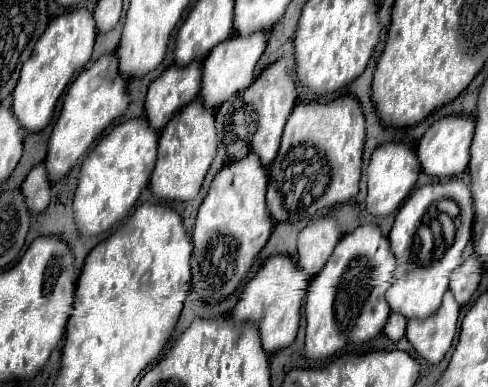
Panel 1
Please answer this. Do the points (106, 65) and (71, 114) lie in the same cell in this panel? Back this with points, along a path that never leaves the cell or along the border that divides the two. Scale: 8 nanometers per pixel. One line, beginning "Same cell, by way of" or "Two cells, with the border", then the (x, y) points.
Same cell, by way of (99, 96), (80, 114)

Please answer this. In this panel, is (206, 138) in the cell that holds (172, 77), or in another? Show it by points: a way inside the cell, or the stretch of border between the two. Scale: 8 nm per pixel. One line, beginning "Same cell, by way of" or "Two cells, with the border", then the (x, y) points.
Two cells, with the border (160, 133), (180, 109), (189, 105), (192, 101), (200, 99)

